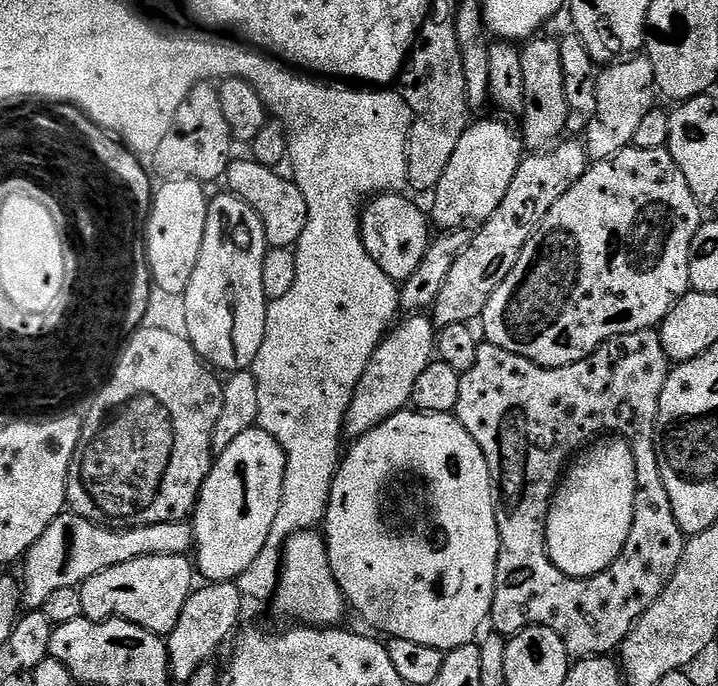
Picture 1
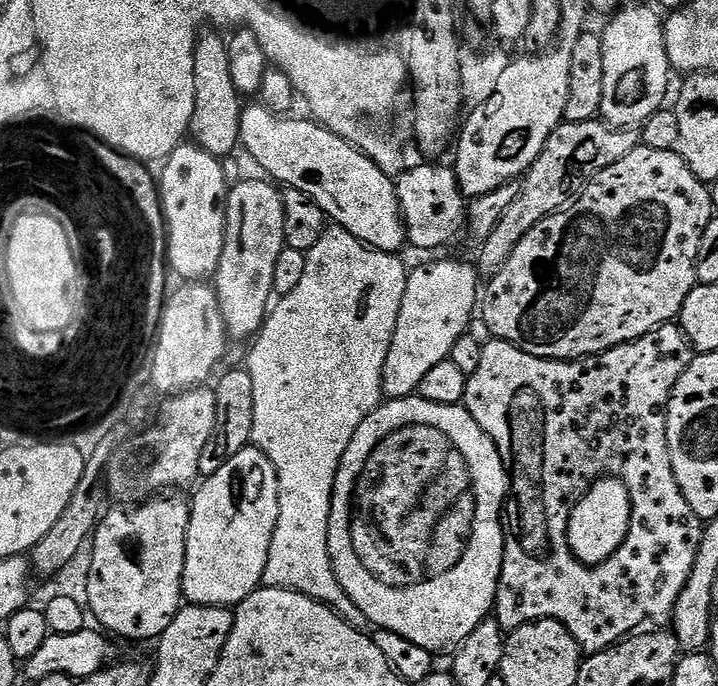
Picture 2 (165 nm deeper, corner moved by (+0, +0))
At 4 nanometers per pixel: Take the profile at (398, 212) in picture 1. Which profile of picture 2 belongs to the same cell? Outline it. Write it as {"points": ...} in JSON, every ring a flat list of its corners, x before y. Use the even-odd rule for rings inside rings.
{"points":[[259,102,252,103,240,114,240,144,248,151,249,158,265,172,261,172,265,177,271,178,277,185,293,188,309,196,335,227,354,234,358,242,362,242,372,251,396,254,401,251,400,247,405,247,404,219,398,206,393,177,387,176,365,152,355,148,351,142,343,140,329,128,324,128,308,118,288,120,292,118,274,113]]}

